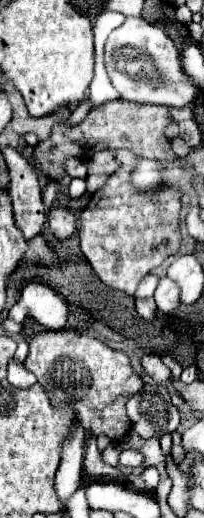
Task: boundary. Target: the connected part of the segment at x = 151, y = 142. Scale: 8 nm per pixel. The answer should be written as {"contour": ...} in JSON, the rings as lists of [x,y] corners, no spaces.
{"contour":[[[112,100],[98,108],[92,108],[88,116],[76,124],[66,126],[66,122],[58,122],[52,128],[52,134],[48,140],[38,142],[34,146],[34,160],[40,168],[44,168],[46,176],[52,180],[58,180],[64,176],[62,162],[66,156],[76,156],[80,160],[88,160],[98,150],[108,148],[128,148],[138,156],[154,158],[154,160],[168,160],[174,162],[178,156],[174,154],[170,140],[166,138],[166,128],[172,124],[170,108],[156,106],[156,104],[138,104],[138,102],[126,102],[126,100]]]}

